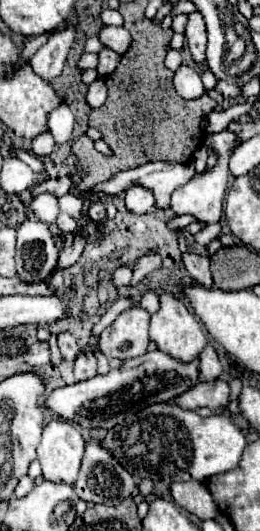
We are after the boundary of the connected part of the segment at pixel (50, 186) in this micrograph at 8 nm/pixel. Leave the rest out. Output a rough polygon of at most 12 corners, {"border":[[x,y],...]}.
{"border":[[70,176],[48,178],[32,186],[32,198],[38,194],[64,196],[72,188]]}

